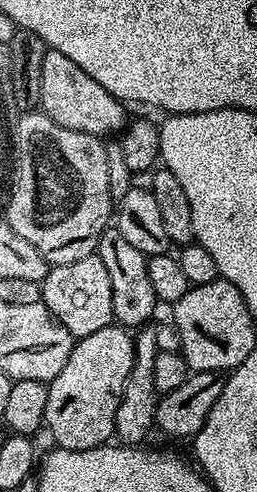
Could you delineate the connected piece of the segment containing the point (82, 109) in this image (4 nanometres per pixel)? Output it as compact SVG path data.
M45 49L44 51L44 59L40 65L38 92L40 93L39 109L50 120L54 120L54 124L58 124L62 128L70 128L74 132L86 132L97 136L105 136L104 134L116 136L123 131L130 118L130 115L124 111L127 110L125 103L114 97L110 92L106 92L106 88L102 88L102 84L98 84L98 80L90 80L90 76L86 76L86 72L82 72L82 68L78 68L78 64L74 64L74 60L62 56L62 52L57 50Z

